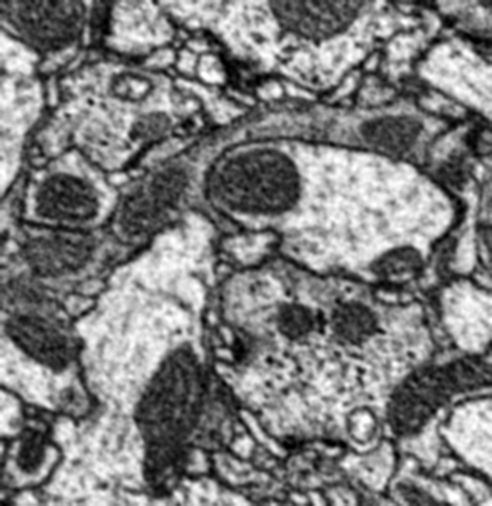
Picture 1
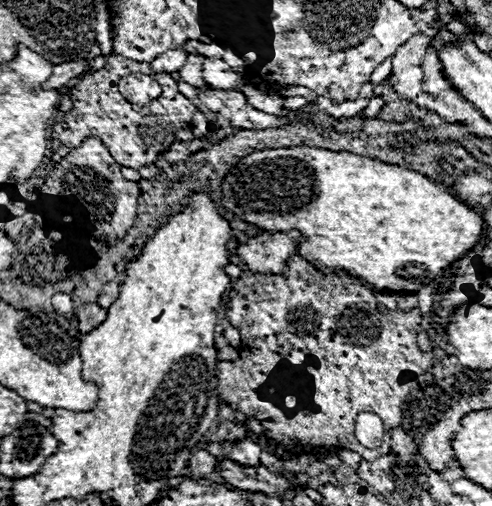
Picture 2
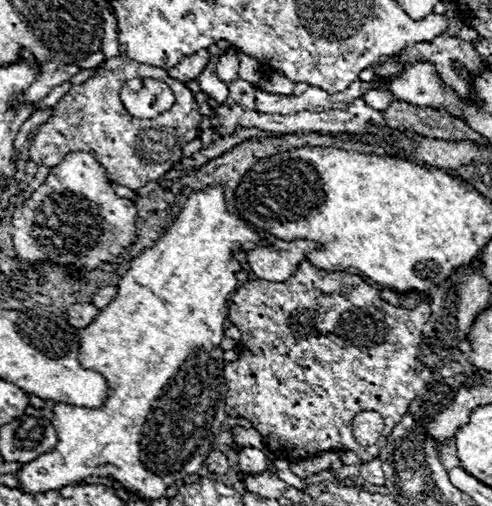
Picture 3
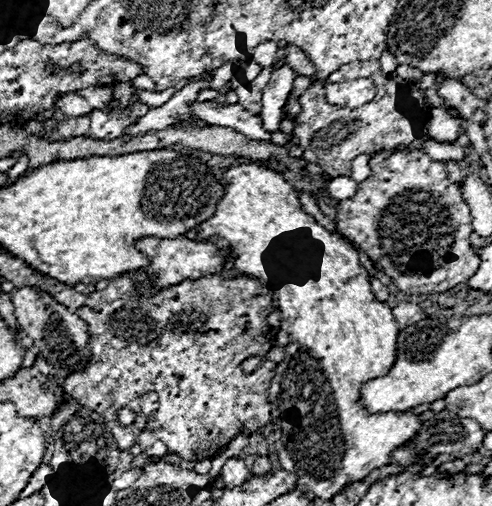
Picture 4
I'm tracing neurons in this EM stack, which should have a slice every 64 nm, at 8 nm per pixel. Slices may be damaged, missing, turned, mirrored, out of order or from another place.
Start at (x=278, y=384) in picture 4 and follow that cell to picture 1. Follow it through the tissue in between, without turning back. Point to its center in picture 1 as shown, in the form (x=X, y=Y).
(x=141, y=399)

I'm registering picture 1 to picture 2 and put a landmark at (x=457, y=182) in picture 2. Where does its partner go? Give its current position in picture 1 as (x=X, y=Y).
(x=445, y=163)

